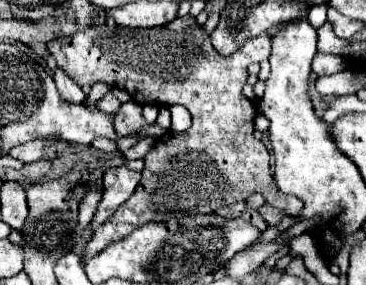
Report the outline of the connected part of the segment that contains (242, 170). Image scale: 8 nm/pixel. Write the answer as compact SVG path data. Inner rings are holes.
M180 17L180 19L174 19L172 23L168 23L168 25L164 25L164 27L154 27L154 29L122 29L122 27L116 27L112 33L110 33L108 27L104 27L104 25L94 25L94 27L86 29L86 31L74 33L72 37L64 37L64 39L54 39L54 41L50 41L50 43L48 43L48 51L54 55L58 67L64 69L66 75L72 77L80 87L82 87L82 85L94 85L94 83L102 81L102 83L108 83L108 85L112 85L112 87L120 87L120 89L128 91L128 93L132 95L132 99L134 99L136 103L140 103L140 105L146 105L146 103L152 103L152 105L156 105L156 103L158 103L158 105L164 105L164 103L176 105L176 103L180 103L180 105L184 105L184 107L192 113L192 129L190 129L190 131L184 131L184 135L164 135L162 139L155 142L151 151L144 157L144 171L142 171L142 179L140 179L136 191L134 191L132 197L130 197L128 201L124 201L124 203L116 209L116 213L114 213L106 223L102 223L102 227L92 235L92 239L90 239L90 241L86 243L86 247L84 247L84 259L90 259L90 257L98 255L102 249L106 249L108 245L112 245L112 243L128 237L134 229L146 225L148 221L160 221L160 215L164 215L164 213L188 213L188 215L198 215L198 213L202 213L202 215L210 215L210 213L214 213L218 207L232 205L232 203L238 203L238 201L246 201L246 199L248 199L250 195L254 195L254 193L264 195L266 203L272 205L272 207L276 207L276 209L280 209L284 215L298 217L298 213L302 211L302 201L300 201L298 197L290 197L290 195L284 195L284 193L278 191L278 187L276 187L276 183L274 183L274 177L272 177L272 171L270 171L270 153L268 153L266 145L264 145L262 141L256 141L254 135L252 135L252 131L254 131L256 107L254 107L254 103L252 103L250 99L246 99L246 97L242 95L242 87L244 87L244 83L246 83L246 79L248 79L248 65L260 63L260 61L264 61L264 59L270 57L270 35L264 33L264 35L260 35L260 37L248 39L246 45L242 45L242 49L238 49L234 55L222 57L222 55L218 55L216 49L212 47L210 37L204 33L204 29L196 25L196 19L194 19L194 17Z

